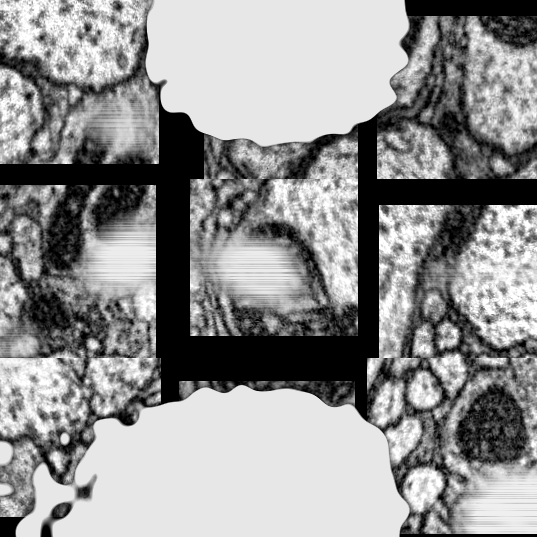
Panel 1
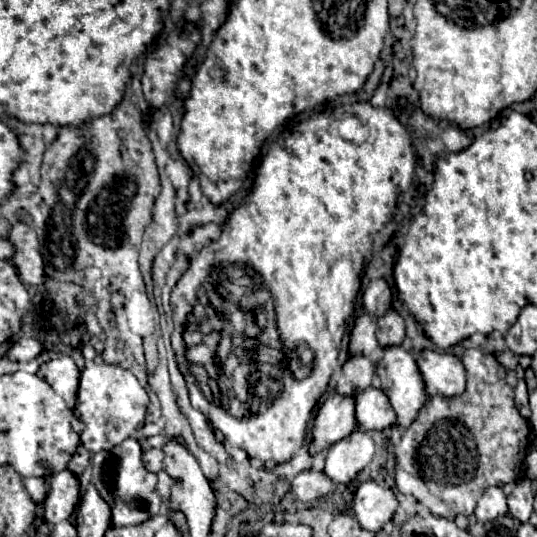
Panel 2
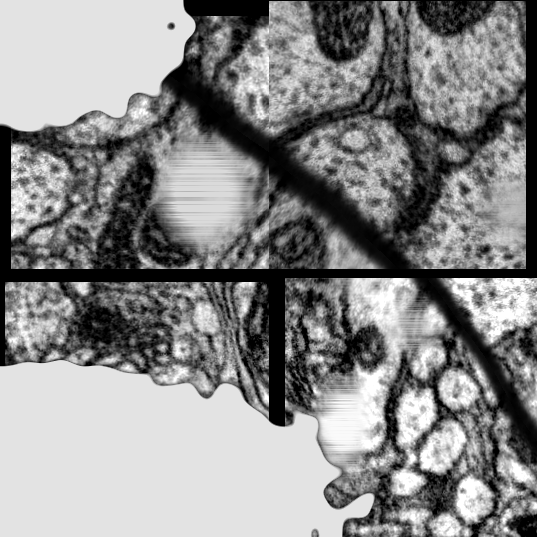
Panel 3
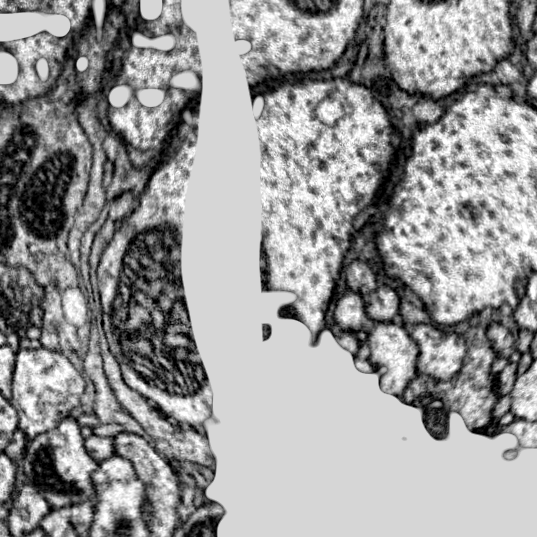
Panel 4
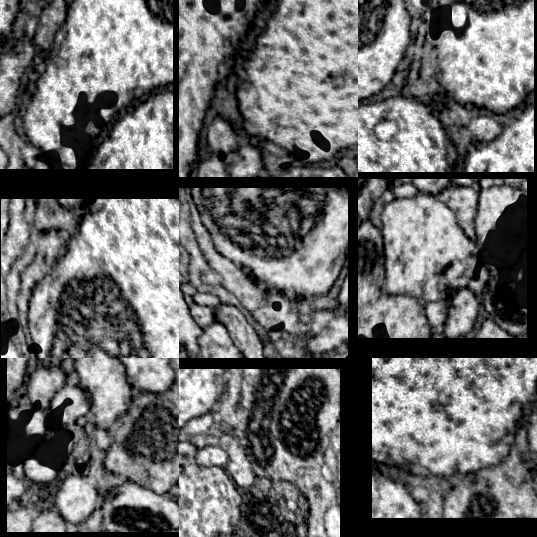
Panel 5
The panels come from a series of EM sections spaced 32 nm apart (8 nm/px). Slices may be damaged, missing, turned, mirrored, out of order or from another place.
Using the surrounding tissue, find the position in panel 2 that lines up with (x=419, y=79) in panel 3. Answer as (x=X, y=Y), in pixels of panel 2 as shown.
(x=428, y=68)

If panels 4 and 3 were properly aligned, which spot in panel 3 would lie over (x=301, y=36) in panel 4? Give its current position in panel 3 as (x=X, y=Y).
(x=332, y=78)

